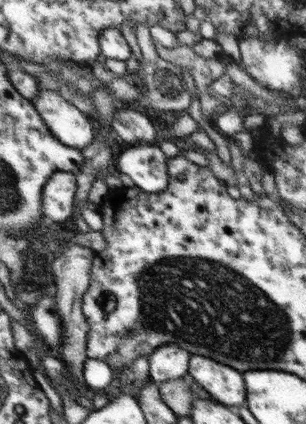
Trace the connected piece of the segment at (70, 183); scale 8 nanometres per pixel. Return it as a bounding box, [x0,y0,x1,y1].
[43,171,77,227]

